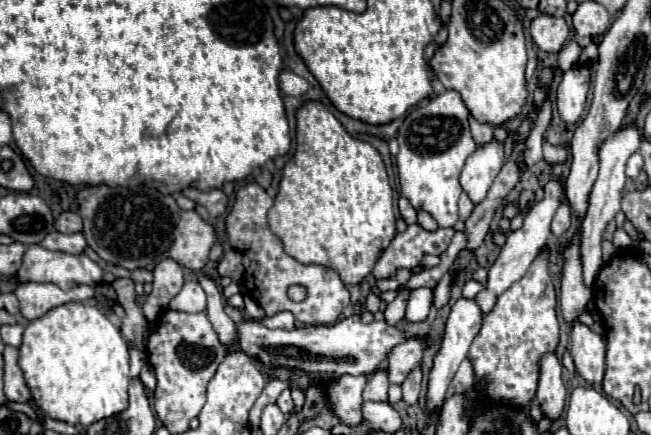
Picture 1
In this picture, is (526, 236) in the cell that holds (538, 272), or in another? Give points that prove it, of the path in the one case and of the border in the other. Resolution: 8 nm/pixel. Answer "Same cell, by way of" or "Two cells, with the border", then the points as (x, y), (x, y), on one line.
Two cells, with the border (485, 315), (488, 315), (494, 309), (498, 298), (514, 282), (517, 282), (526, 274), (530, 264), (538, 257), (542, 248), (547, 247)

